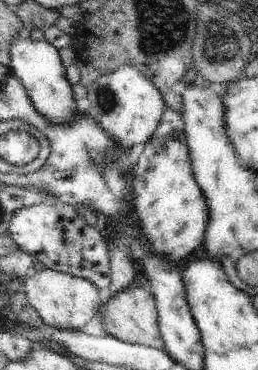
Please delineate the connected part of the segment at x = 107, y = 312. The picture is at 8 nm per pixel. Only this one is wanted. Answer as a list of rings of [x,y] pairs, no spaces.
[[[141,287],[123,289],[115,297],[111,297],[111,301],[100,306],[100,313],[103,329],[109,336],[130,344],[143,344],[155,349],[164,349],[165,342],[159,333],[157,305],[151,291]]]

